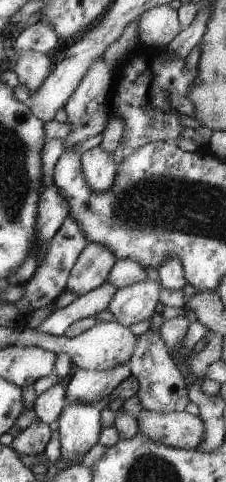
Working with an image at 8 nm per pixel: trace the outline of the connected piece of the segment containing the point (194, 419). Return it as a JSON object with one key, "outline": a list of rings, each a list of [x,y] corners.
{"outline":[[[143,409],[137,417],[137,427],[149,439],[180,450],[197,450],[197,444],[204,440],[201,418],[185,412],[160,414]]]}

